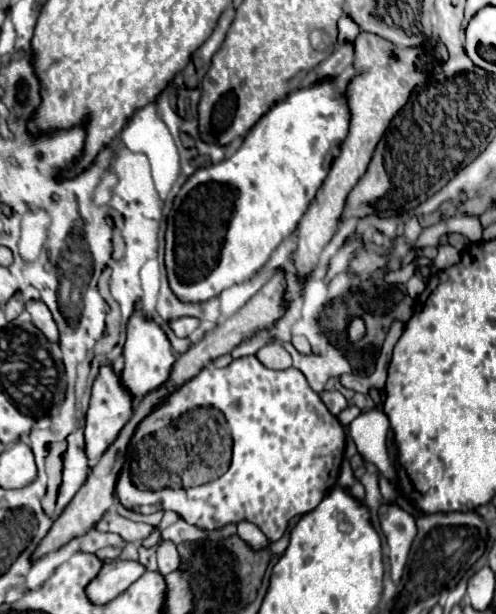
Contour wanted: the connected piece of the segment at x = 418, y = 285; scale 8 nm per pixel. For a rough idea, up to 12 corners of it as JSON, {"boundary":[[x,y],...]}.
{"boundary":[[413,275],[405,284],[409,296],[415,298],[425,289],[425,283]]}

